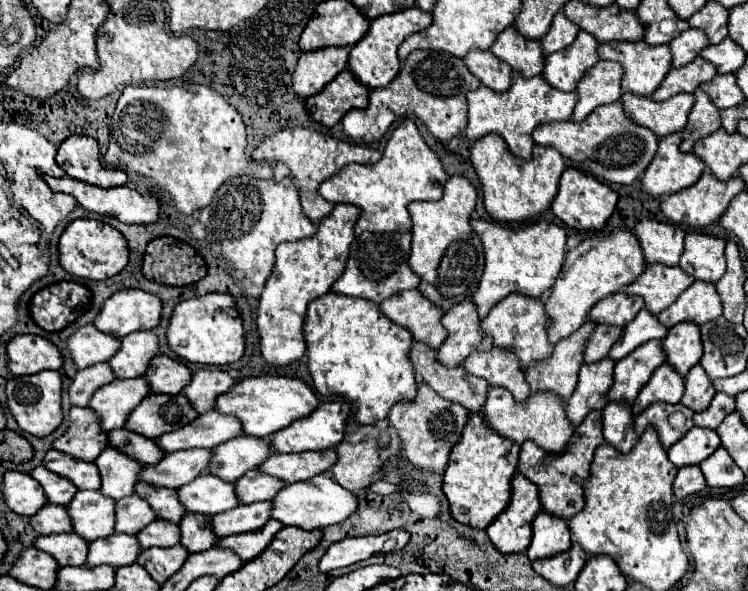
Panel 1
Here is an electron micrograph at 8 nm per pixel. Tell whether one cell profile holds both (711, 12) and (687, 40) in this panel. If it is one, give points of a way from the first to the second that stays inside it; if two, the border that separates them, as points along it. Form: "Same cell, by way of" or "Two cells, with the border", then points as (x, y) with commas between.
Two cells, with the border (688, 27), (695, 30), (703, 31), (703, 34), (706, 34), (706, 37), (709, 39), (709, 42), (711, 44)

